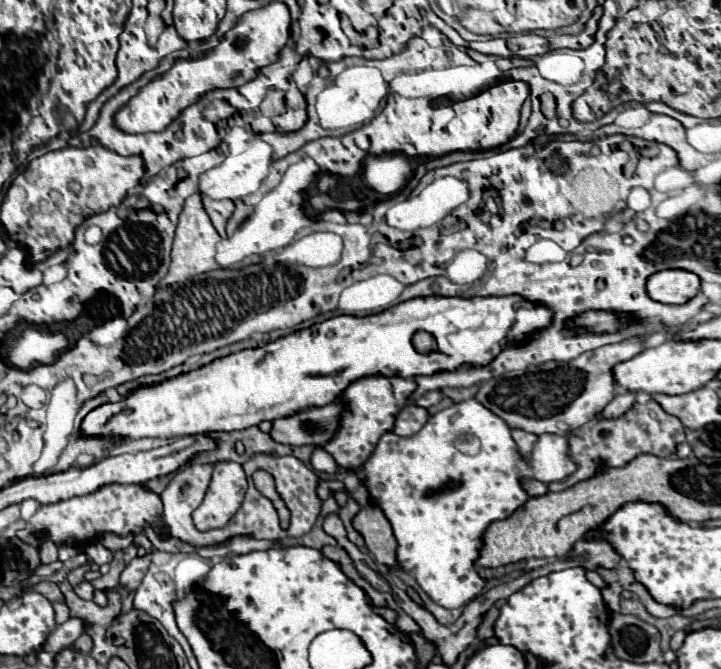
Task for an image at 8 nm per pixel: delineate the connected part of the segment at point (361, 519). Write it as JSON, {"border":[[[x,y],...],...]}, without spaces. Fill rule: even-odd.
{"border":[[[365,506],[359,510],[359,514],[353,520],[353,526],[357,532],[363,534],[365,544],[369,552],[377,558],[377,562],[395,566],[395,550],[397,550],[397,540],[393,536],[389,520],[379,512],[375,506]]]}

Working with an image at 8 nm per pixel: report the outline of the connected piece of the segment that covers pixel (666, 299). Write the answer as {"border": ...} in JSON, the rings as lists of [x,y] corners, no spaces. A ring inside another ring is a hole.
{"border":[[[661,270],[647,280],[647,294],[663,304],[685,304],[697,296],[699,290],[699,276],[687,270]]]}

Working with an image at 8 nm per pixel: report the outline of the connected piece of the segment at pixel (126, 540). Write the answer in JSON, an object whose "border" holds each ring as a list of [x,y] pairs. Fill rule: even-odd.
{"border":[[[105,534],[101,538],[101,544],[111,550],[111,552],[119,552],[119,550],[125,550],[129,544],[133,542],[133,536],[117,536],[117,534]]]}

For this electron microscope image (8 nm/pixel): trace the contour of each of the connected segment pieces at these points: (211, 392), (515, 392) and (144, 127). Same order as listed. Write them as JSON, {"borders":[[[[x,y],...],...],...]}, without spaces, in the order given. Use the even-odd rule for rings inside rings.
{"borders":[[[[521,296],[503,298],[415,298],[401,302],[389,310],[371,316],[335,316],[309,328],[297,330],[275,342],[267,342],[259,348],[241,350],[223,358],[217,358],[197,370],[167,378],[161,384],[139,386],[119,402],[107,402],[91,410],[83,422],[83,436],[101,436],[117,440],[139,440],[139,438],[177,438],[209,432],[233,432],[249,426],[257,426],[263,420],[277,420],[297,414],[299,410],[325,406],[339,398],[339,394],[355,380],[381,374],[381,376],[403,376],[413,378],[419,374],[431,376],[459,364],[489,364],[491,356],[505,348],[513,340],[525,340],[527,334],[545,328],[551,322],[551,312],[541,304],[531,304]],[[425,330],[437,338],[437,350],[419,354],[413,348],[413,334]]],[[[631,338],[619,344],[607,344],[569,362],[545,362],[537,370],[505,372],[503,376],[483,382],[475,394],[475,400],[505,420],[509,428],[519,428],[537,436],[545,432],[557,434],[557,422],[567,424],[569,430],[579,428],[599,416],[609,404],[615,390],[611,368],[639,354],[643,350],[641,340],[643,338]]],[[[269,2],[263,8],[245,12],[237,24],[221,38],[221,42],[205,52],[201,58],[187,60],[179,58],[175,64],[145,84],[115,116],[115,126],[125,134],[141,134],[141,132],[159,132],[183,112],[189,104],[199,100],[203,92],[211,88],[233,88],[235,84],[245,84],[247,80],[255,78],[255,72],[271,60],[277,60],[279,50],[289,40],[289,8],[283,2]]]]}

